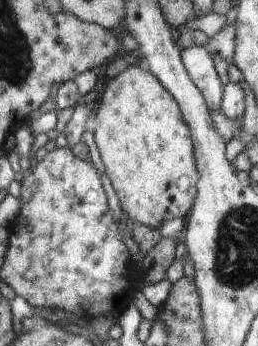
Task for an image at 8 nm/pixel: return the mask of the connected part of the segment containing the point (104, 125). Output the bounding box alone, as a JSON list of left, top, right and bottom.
[91,64,199,227]

